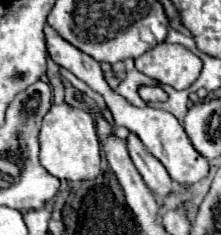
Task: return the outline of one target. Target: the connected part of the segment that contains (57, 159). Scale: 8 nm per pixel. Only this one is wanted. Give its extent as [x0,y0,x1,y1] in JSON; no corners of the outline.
[38,102,100,182]

